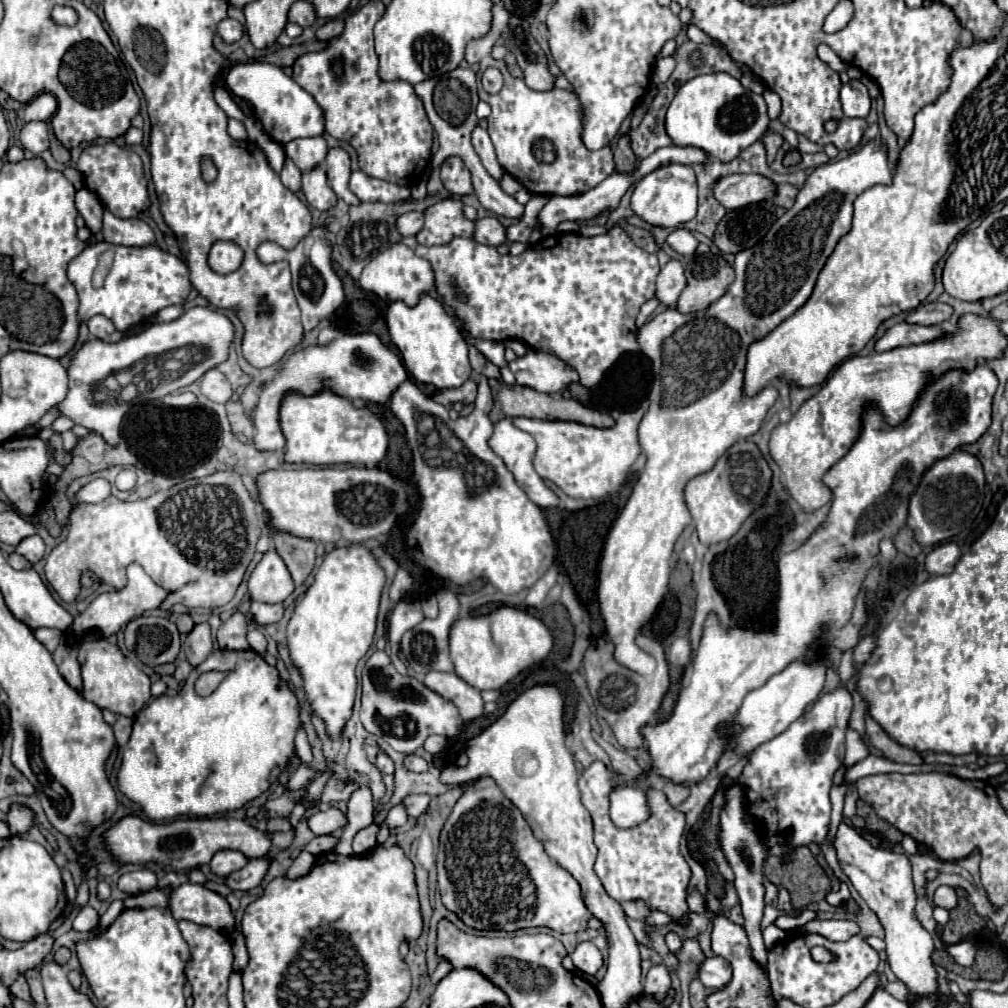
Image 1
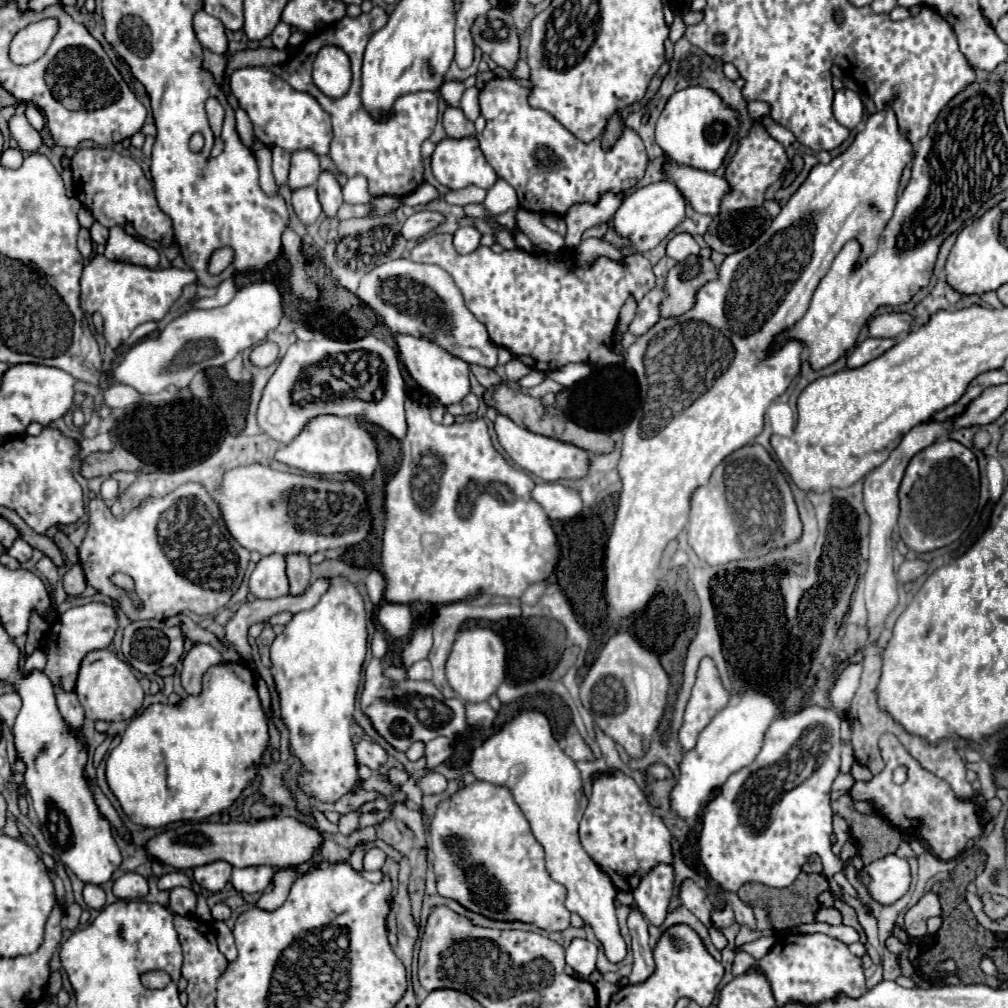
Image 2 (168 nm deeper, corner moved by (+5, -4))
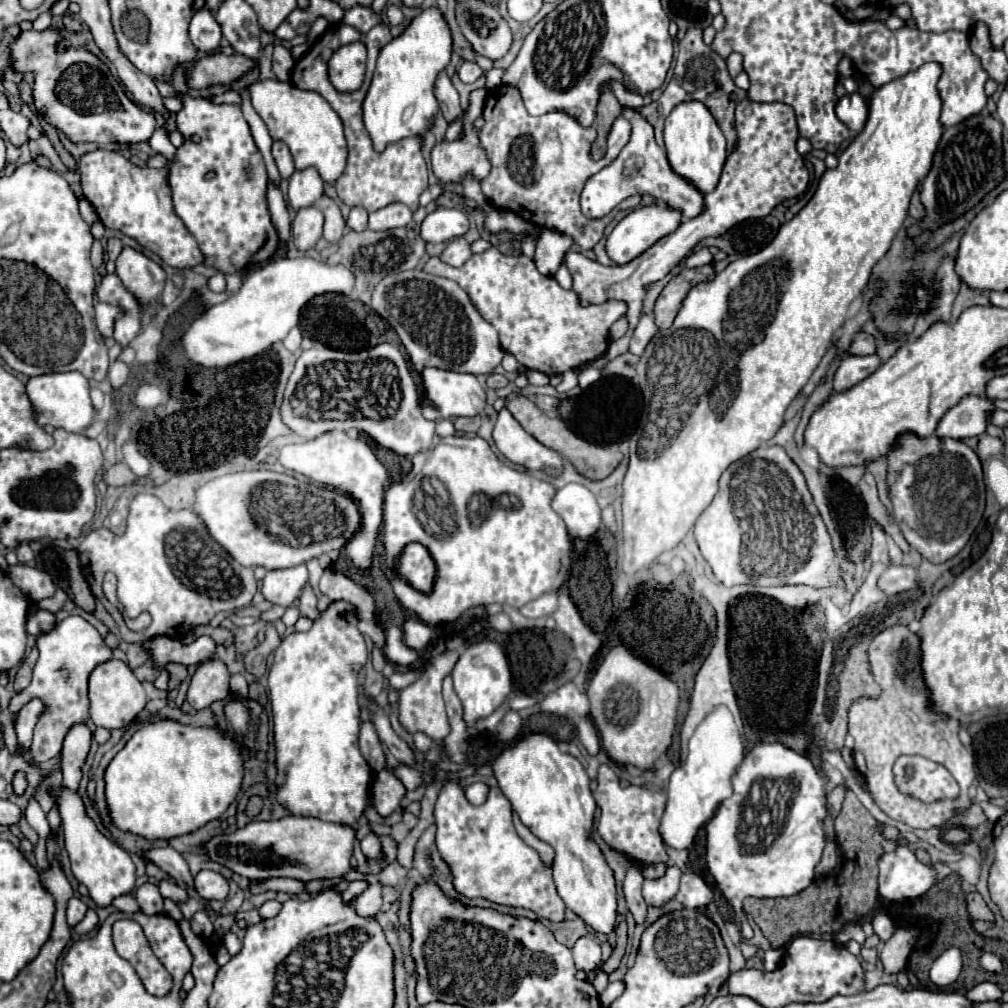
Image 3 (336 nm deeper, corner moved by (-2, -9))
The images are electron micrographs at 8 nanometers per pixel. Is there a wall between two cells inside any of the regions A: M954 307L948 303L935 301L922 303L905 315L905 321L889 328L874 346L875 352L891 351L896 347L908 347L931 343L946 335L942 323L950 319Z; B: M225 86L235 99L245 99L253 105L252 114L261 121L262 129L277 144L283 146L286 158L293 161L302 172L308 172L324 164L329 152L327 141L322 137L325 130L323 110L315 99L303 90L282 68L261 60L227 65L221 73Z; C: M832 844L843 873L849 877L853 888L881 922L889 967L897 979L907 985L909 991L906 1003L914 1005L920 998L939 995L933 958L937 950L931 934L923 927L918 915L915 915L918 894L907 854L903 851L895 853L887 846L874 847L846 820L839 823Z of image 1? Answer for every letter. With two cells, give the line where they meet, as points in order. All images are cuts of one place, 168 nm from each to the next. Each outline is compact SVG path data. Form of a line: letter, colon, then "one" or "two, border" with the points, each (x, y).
A: two, border (905, 322), (923, 324), (941, 325)
B: two, border (321, 136), (301, 136), (288, 140), (282, 145)
C: one

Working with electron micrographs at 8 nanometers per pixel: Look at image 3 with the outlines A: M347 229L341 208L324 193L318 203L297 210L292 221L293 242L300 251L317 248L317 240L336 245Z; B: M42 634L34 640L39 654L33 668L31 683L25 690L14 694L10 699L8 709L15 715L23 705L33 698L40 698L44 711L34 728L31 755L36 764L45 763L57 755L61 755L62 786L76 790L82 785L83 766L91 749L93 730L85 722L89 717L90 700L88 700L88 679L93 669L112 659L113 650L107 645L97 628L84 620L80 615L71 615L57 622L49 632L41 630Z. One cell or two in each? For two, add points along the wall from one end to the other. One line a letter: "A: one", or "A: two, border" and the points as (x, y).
A: two, border (318, 203), (317, 206), (323, 216), (322, 239)
B: two, border (84, 723), (75, 723), (66, 732), (61, 742), (60, 753)

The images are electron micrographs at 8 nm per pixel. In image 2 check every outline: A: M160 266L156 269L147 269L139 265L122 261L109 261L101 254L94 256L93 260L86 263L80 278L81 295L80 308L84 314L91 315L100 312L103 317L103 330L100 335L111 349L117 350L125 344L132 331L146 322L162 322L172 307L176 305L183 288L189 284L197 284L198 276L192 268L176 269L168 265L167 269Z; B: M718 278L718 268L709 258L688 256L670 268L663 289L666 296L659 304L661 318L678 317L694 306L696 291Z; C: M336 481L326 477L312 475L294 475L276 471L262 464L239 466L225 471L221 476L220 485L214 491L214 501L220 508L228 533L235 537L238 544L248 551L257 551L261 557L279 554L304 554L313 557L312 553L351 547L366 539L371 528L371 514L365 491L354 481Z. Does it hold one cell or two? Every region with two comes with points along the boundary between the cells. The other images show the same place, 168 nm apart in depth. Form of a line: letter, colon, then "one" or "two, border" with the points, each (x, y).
A: one
B: one
C: one

